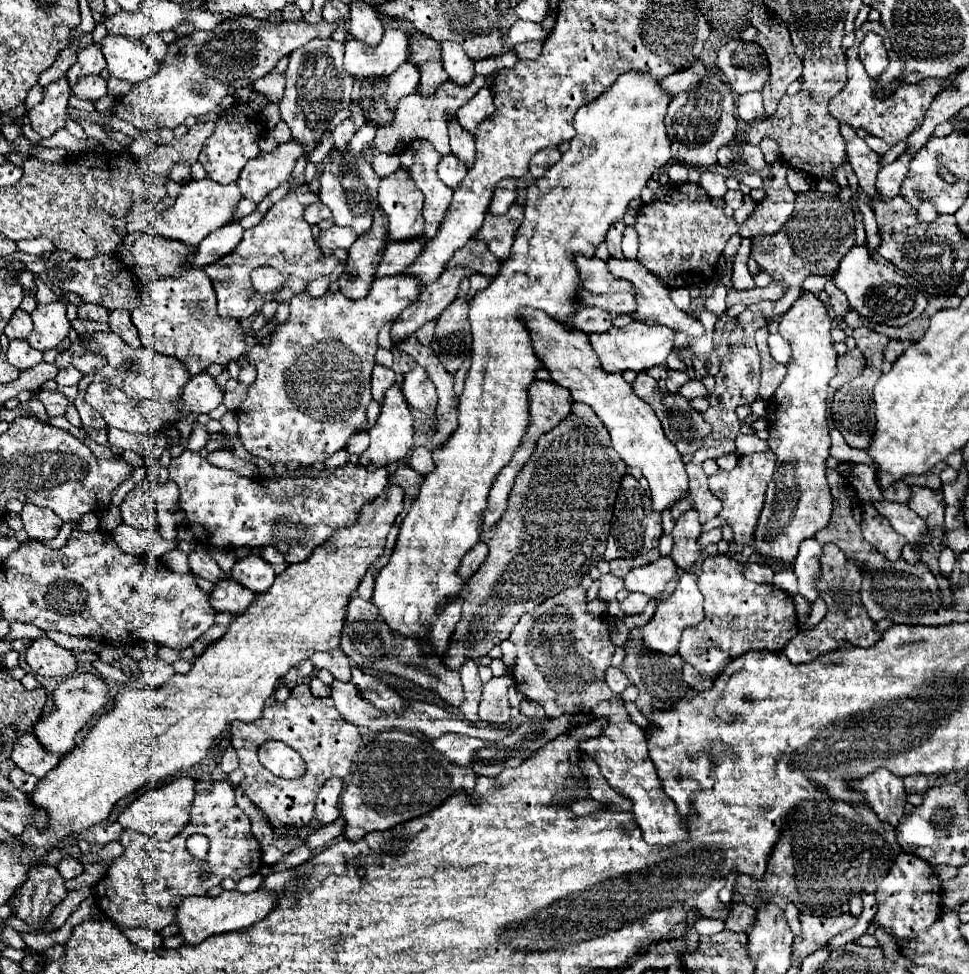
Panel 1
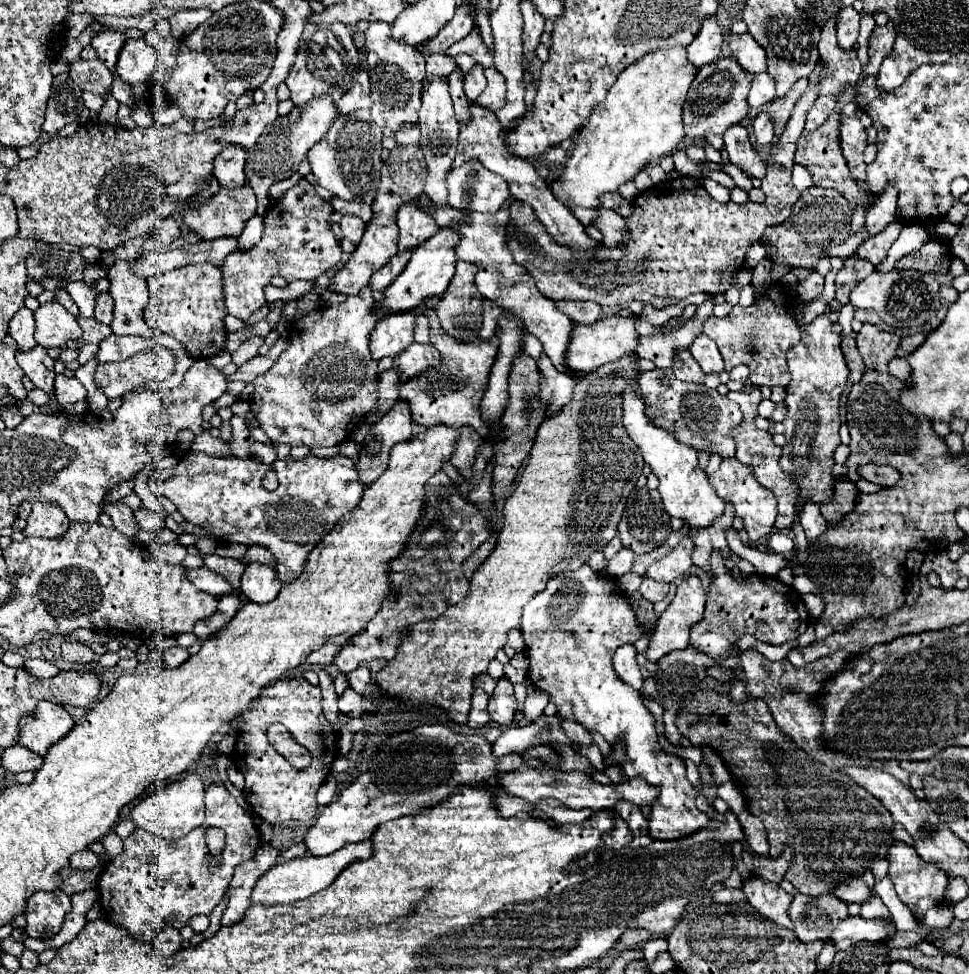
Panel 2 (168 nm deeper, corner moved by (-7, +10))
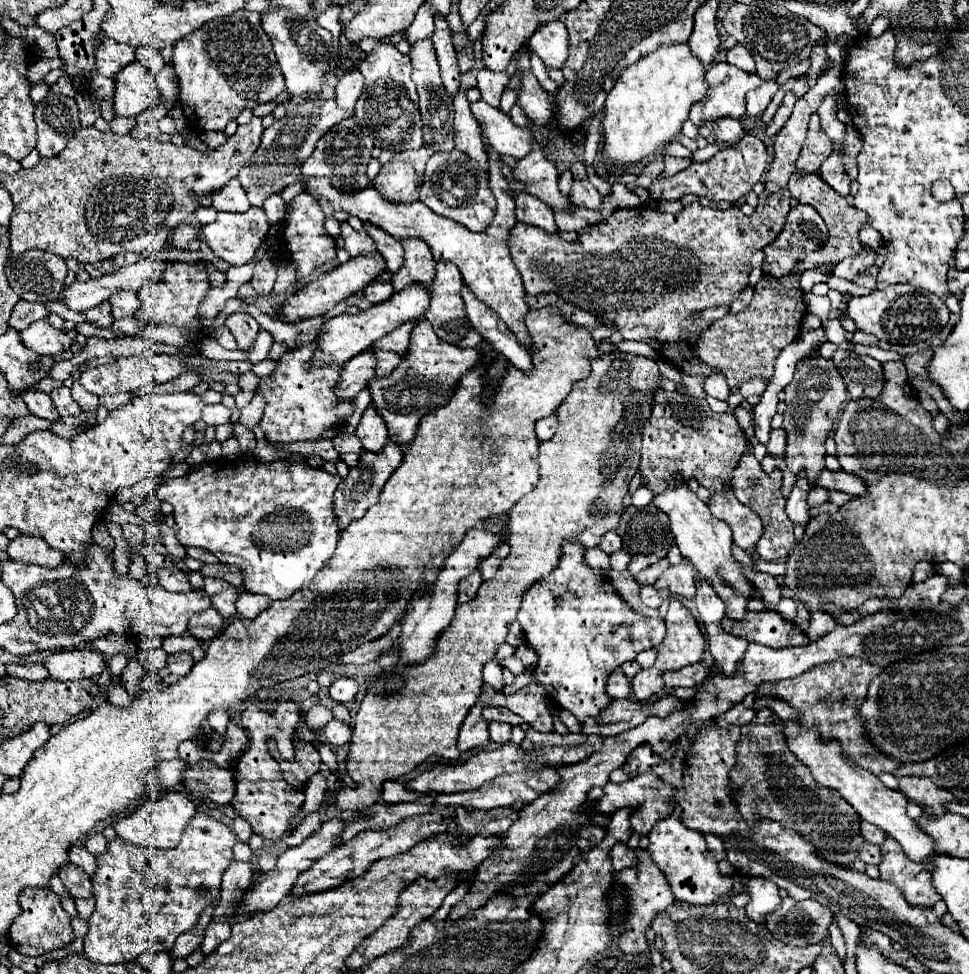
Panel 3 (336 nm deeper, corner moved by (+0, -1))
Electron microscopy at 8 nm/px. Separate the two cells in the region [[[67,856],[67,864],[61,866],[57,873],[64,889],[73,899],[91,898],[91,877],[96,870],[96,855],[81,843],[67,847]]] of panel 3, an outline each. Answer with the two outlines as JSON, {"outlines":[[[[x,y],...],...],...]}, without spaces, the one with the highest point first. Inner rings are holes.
{"outlines":[[[[84,843],[67,847],[68,862],[83,868],[89,877],[93,877],[96,870],[96,855],[91,854],[84,847]]],[[[67,861],[67,864],[64,864],[59,868],[57,874],[59,879],[61,879],[64,889],[67,890],[68,895],[73,899],[91,898],[91,877],[87,875],[83,868]]]]}

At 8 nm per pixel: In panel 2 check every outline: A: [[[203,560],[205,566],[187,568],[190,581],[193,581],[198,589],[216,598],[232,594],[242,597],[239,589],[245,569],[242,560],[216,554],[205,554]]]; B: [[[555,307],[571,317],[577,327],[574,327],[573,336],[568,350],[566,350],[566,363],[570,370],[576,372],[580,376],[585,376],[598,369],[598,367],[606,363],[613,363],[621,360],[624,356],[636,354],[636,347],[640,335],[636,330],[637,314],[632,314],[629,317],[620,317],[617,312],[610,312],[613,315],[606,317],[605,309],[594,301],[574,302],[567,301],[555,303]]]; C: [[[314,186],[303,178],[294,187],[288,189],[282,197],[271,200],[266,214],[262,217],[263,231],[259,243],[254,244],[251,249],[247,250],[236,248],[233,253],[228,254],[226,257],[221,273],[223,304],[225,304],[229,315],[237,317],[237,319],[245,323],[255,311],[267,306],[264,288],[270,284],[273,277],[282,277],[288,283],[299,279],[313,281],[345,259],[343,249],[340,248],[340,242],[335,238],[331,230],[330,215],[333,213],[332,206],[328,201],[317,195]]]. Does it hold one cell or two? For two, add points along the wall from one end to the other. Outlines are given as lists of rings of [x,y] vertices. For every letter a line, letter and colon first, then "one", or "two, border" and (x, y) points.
A: two, border (204, 566), (217, 572), (238, 588)
B: two, border (604, 314), (593, 323), (581, 323), (578, 325)
C: one

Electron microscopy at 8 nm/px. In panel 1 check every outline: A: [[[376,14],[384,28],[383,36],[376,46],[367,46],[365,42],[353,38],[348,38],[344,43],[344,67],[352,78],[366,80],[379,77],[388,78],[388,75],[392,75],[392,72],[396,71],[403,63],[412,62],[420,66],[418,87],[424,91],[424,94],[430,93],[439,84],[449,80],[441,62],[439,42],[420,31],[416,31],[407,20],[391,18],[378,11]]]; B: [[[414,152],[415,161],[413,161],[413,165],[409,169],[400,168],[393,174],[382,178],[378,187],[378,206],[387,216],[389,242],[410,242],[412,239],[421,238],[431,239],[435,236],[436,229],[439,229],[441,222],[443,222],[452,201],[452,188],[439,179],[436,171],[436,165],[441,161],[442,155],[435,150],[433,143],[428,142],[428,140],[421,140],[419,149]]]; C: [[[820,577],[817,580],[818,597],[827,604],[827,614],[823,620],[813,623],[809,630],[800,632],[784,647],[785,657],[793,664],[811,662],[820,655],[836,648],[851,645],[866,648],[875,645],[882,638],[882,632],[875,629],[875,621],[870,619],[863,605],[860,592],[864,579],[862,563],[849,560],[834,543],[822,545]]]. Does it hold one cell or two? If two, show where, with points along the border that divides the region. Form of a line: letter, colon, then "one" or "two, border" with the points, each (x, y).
A: two, border (384, 28), (391, 26), (396, 29), (402, 29), (407, 34), (409, 39), (408, 61)
B: two, border (407, 169), (414, 186), (423, 196), (422, 217), (424, 237)
C: one

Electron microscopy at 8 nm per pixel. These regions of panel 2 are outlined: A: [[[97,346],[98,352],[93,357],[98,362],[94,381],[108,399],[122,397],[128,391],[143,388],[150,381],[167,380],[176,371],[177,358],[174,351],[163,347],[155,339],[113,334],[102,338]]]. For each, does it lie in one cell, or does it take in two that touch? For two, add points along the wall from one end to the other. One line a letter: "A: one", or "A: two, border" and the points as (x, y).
A: two, border (157, 343), (124, 359), (98, 364)

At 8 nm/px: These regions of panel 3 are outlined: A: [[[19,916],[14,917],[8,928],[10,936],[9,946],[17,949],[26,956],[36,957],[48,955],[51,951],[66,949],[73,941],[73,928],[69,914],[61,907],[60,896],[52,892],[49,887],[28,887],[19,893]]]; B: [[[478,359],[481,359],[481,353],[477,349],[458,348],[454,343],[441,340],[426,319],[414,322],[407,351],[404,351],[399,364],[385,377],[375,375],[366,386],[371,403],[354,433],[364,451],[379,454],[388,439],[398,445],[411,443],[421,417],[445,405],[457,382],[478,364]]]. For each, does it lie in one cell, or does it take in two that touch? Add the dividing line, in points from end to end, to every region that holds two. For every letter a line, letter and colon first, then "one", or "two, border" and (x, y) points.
A: one
B: two, border (371, 403), (376, 413), (382, 419), (388, 438)

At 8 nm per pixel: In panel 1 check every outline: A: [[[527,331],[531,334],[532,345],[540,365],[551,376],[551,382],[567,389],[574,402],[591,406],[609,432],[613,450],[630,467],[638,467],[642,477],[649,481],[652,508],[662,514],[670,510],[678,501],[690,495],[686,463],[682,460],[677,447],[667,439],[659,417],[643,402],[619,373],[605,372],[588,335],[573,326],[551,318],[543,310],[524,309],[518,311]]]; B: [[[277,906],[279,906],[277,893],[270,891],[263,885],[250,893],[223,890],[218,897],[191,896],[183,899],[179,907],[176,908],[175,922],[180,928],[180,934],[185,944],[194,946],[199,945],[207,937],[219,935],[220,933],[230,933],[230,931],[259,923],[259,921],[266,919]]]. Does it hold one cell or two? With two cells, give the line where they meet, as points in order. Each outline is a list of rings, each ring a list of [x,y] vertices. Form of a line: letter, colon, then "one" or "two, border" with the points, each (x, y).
A: one
B: one

